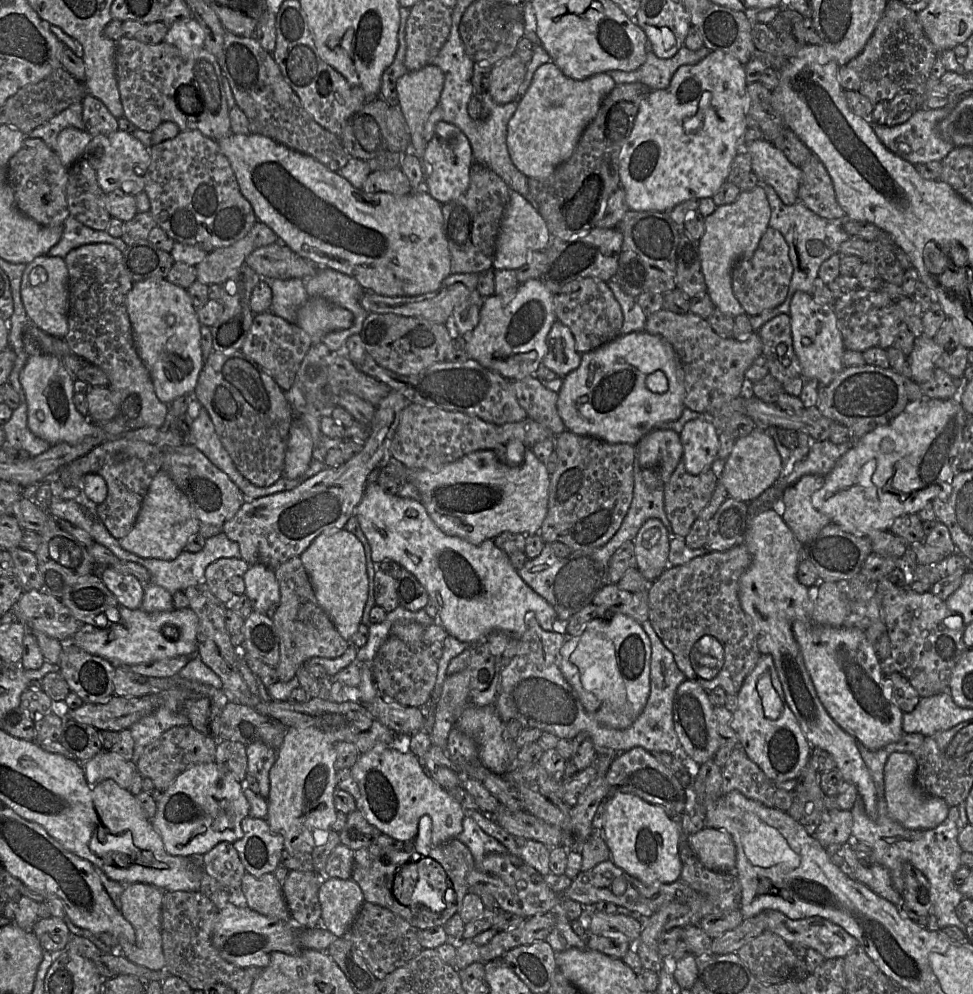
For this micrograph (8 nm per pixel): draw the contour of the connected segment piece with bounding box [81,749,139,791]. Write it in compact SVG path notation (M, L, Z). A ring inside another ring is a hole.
M103 749L87 761L81 761L81 768L90 785L112 779L121 788L129 790L136 772L133 762L126 761L119 754Z

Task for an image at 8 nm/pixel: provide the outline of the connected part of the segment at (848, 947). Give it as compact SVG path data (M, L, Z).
M778 910L764 911L766 928L788 944L812 948L825 959L845 958L859 945L858 941L839 925L818 916L791 919Z

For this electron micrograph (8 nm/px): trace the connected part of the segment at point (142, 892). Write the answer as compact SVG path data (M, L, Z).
M143 883L125 884L121 895L120 912L129 921L136 934L136 941L130 944L119 941L115 950L138 965L142 965L154 971L165 971L166 960L163 952L162 940L162 899L163 891L156 886Z

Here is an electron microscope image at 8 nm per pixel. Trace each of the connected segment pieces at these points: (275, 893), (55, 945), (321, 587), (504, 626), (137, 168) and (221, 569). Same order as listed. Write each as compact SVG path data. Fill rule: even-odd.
M246 872L240 888L245 898L245 906L267 917L281 921L290 920L281 883L273 873L255 877Z
M53 916L39 919L32 932L44 951L64 951L68 947L71 933L64 920Z
M345 529L330 530L317 536L300 555L300 559L310 578L318 604L340 635L350 642L362 621L369 592L366 556L362 543Z
M368 483L354 516L365 534L374 563L391 560L412 573L430 596L438 612L438 620L449 635L462 642L478 644L493 632L503 632L520 637L527 630L525 616L533 612L538 624L547 631L565 633L567 621L557 620L553 607L537 594L520 577L510 562L509 555L499 549L494 541L484 540L474 545L462 538L450 536L440 530L420 501L386 493L378 483Z
M117 130L93 136L85 149L84 158L94 169L98 184L105 194L120 189L126 194L136 196L144 191L144 174L150 163L149 150L132 134Z
M222 558L205 570L205 583L210 592L224 604L245 594L244 575L249 564L242 558Z

